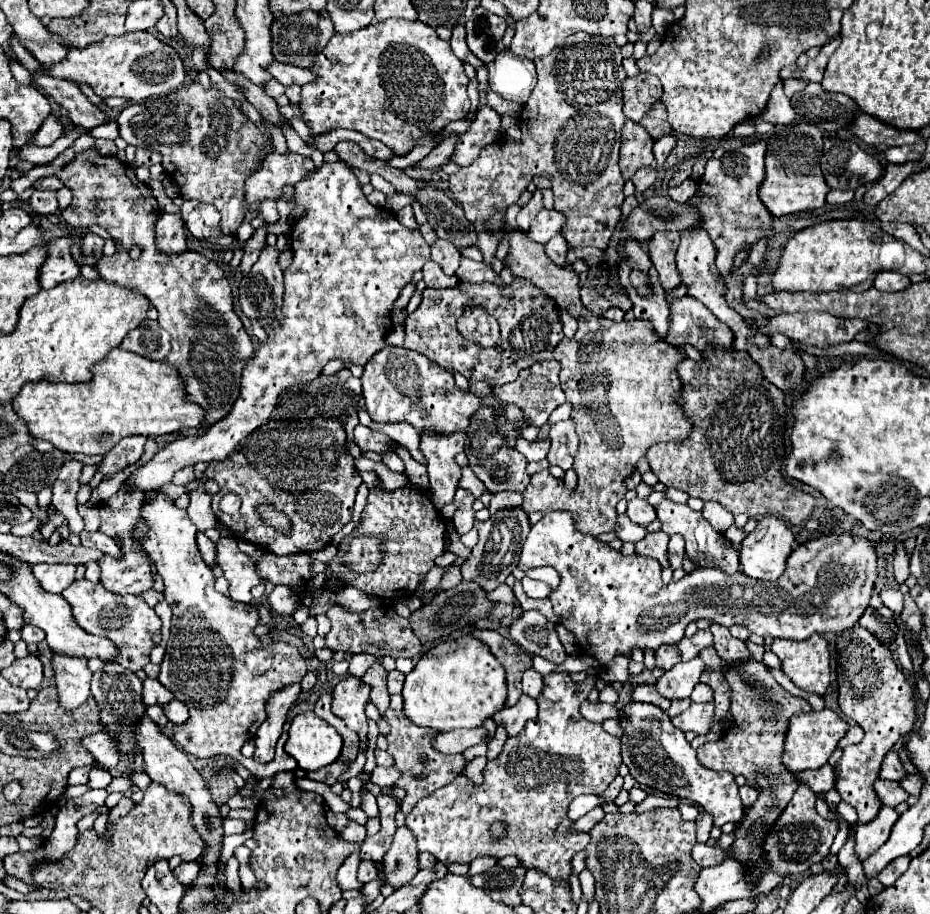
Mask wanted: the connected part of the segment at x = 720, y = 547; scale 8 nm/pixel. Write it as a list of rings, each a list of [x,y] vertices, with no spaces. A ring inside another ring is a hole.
[[[661,501],[657,505],[657,519],[663,525],[663,531],[667,535],[683,535],[685,539],[685,549],[687,555],[693,559],[693,563],[697,563],[699,567],[717,567],[717,569],[725,569],[725,573],[737,573],[739,571],[739,553],[733,549],[733,545],[727,545],[723,535],[719,535],[701,515],[701,511],[693,511],[687,505],[681,503],[673,503],[673,501]]]

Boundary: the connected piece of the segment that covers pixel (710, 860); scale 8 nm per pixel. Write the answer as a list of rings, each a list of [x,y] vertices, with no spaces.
[[[697,843],[693,847],[693,853],[691,853],[693,861],[699,865],[699,867],[713,867],[717,863],[721,863],[721,859],[725,859],[725,851],[721,849],[715,849],[715,847],[709,847],[705,843]]]

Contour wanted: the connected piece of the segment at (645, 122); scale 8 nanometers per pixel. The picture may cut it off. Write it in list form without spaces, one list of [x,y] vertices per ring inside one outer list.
[[[655,103],[653,109],[639,121],[639,125],[653,137],[653,139],[659,139],[665,131],[671,133],[671,127],[667,123],[667,115],[665,115],[665,105],[663,103]]]

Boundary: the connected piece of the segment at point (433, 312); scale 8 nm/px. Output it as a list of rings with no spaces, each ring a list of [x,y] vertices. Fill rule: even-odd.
[[[515,279],[511,285],[459,283],[449,289],[427,287],[417,311],[409,313],[405,331],[407,335],[403,347],[429,357],[447,371],[455,369],[463,377],[481,379],[491,387],[511,383],[513,379],[517,379],[521,369],[527,369],[537,361],[553,359],[553,349],[565,337],[555,303],[527,279]],[[465,305],[479,305],[499,321],[501,337],[495,347],[483,351],[479,344],[468,341],[459,334],[456,321],[461,317]]]

